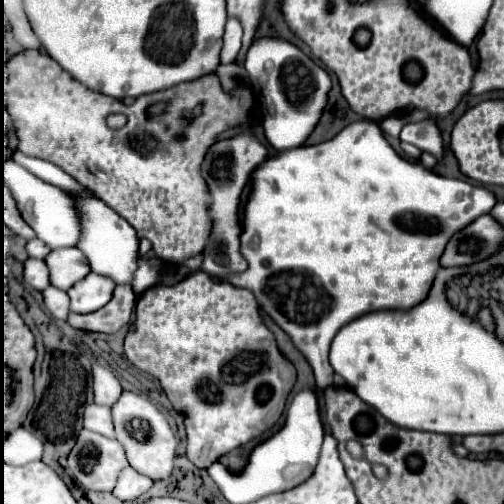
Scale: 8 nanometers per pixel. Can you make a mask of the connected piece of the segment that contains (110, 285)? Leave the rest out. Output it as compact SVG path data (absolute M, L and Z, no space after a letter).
M90 273L86 279L78 281L74 287L68 289L72 313L92 313L104 307L112 299L116 283L104 275Z

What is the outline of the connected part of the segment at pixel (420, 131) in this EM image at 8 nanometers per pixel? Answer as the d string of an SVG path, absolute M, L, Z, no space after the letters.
M432 119L406 123L400 131L400 139L416 145L422 151L432 153L436 159L442 159L442 137L440 137L438 125Z

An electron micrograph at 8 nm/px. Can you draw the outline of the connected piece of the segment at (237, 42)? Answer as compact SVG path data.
M230 17L226 23L224 33L224 47L222 47L222 63L234 63L242 45L242 23L236 17Z

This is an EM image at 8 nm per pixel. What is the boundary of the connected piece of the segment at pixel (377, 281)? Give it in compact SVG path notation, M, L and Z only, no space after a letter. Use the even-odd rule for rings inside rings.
M356 121L346 125L334 139L312 145L312 147L298 147L298 149L288 149L272 159L264 161L256 171L254 171L254 183L252 183L252 193L246 205L246 215L244 215L244 233L240 235L240 245L242 245L242 255L248 261L248 269L244 273L236 275L224 275L220 281L228 281L236 287L246 287L250 289L260 307L292 337L294 345L304 353L308 363L314 369L316 377L316 387L324 391L326 387L332 385L334 369L328 363L328 347L338 333L340 327L350 323L352 319L370 313L370 311L380 311L380 309L412 309L416 303L422 303L428 297L428 291L432 287L432 279L436 277L436 271L440 269L440 255L444 253L444 247L448 239L456 233L462 231L468 223L484 215L482 211L490 211L496 205L496 195L488 191L486 187L470 185L460 179L450 179L436 175L428 169L424 169L420 163L410 163L406 159L400 159L398 153L388 145L388 141L382 137L380 127L374 121Z

